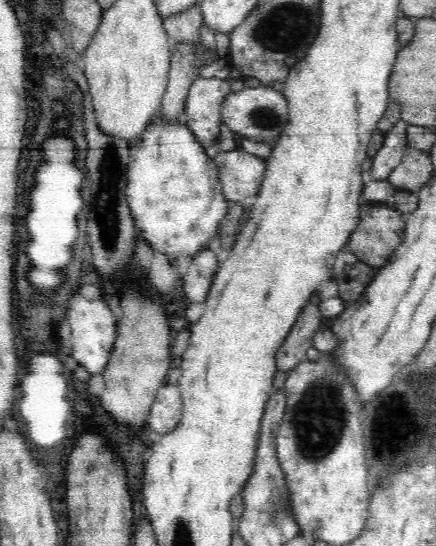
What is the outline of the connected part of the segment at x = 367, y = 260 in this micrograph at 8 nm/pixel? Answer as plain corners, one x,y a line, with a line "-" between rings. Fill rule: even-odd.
369,202
362,204
359,214
360,223
349,240
348,248
357,256
359,262
372,268
382,268
391,260
392,254
404,240
406,217
384,204

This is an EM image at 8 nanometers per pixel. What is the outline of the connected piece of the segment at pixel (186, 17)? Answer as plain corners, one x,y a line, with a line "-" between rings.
200,4
195,5
176,16
170,16
163,22
164,30
168,35
172,46
189,42
189,44
200,44
200,26
203,20
201,15

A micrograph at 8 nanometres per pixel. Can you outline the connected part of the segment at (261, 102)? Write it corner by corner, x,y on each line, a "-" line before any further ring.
260,84
258,87
245,86
242,90
231,92
221,108
221,122
239,137
264,142
274,146
286,128
289,108
285,95
271,86

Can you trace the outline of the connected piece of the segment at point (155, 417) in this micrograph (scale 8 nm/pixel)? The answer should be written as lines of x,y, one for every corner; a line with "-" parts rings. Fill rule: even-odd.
168,380
156,392
147,424
157,433
168,434
180,422
182,409
183,398
180,389
174,380

